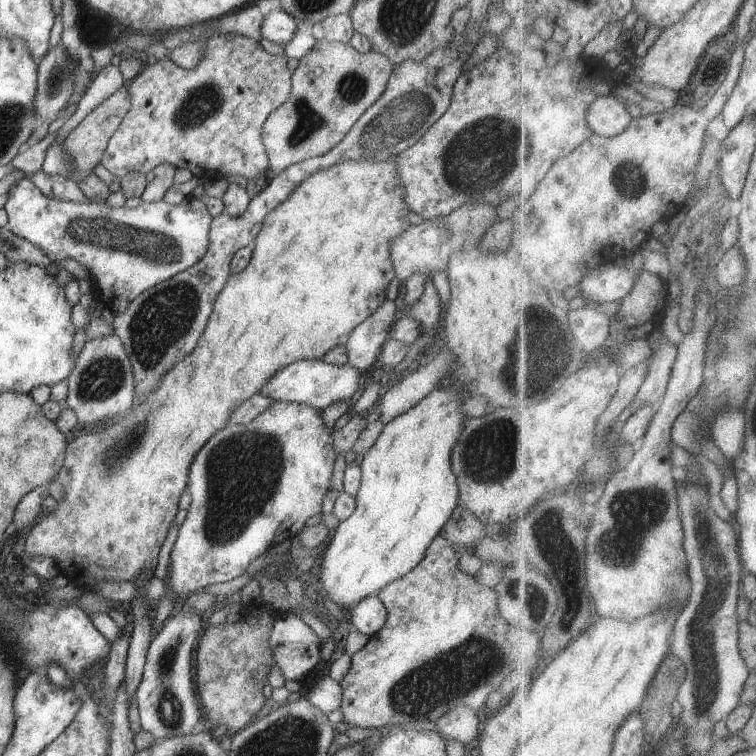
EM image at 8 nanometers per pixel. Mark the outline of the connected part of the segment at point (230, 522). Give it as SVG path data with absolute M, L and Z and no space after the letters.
M274 401L266 410L256 415L256 418L253 418L249 423L243 425L228 423L226 428L215 432L208 439L208 442L197 452L189 468L186 492L190 492L192 502L190 508L188 508L186 519L177 528L177 539L175 540L170 557L168 585L174 593L178 594L179 598L182 598L186 602L189 597L188 594L192 594L196 590L208 586L209 583L228 582L228 580L242 575L246 572L248 565L253 560L256 560L258 556L262 556L270 546L275 547L286 539L294 539L301 532L302 528L306 526L306 521L310 517L322 513L323 498L330 491L333 463L337 458L337 454L334 452L332 432L333 429L327 428L324 420L322 420L321 412L318 412L318 410L314 410L314 408L306 406L306 404Z

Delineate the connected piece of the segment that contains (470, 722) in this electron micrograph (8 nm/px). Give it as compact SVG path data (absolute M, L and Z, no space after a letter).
M458 708L436 721L439 734L445 740L454 740L467 746L478 732L478 714L469 708Z

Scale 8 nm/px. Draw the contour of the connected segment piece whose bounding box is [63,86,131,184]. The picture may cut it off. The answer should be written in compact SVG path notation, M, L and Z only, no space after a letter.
M125 87L116 90L108 100L104 100L97 108L94 108L72 132L64 138L63 144L66 152L72 156L74 160L74 172L70 176L71 182L78 184L94 173L94 168L100 163L104 152L106 151L110 138L114 132L118 130L118 126L122 123L124 116L130 111L131 101L130 94Z

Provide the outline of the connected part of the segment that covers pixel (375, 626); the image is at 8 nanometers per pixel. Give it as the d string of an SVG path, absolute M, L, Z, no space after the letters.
M377 596L361 600L352 610L350 622L358 632L372 636L386 622L387 610Z

